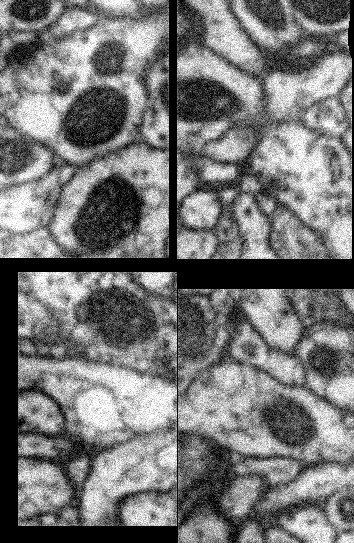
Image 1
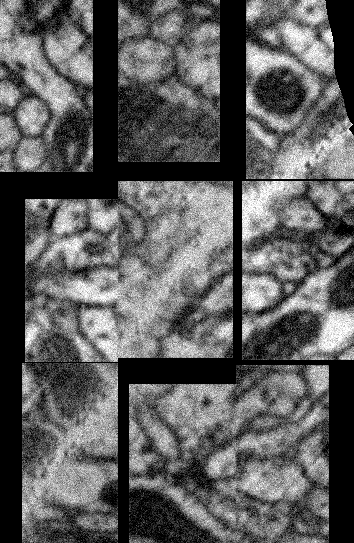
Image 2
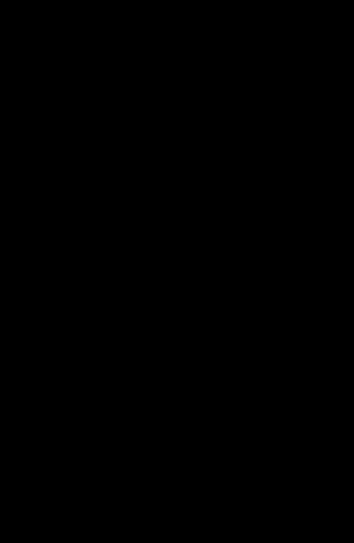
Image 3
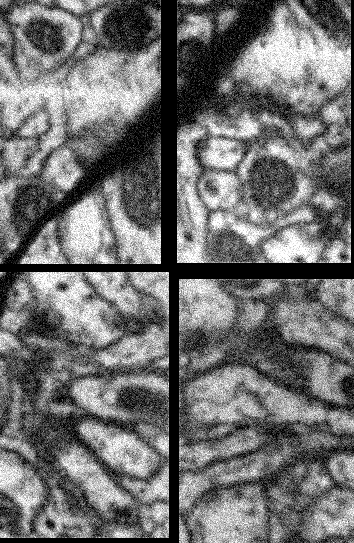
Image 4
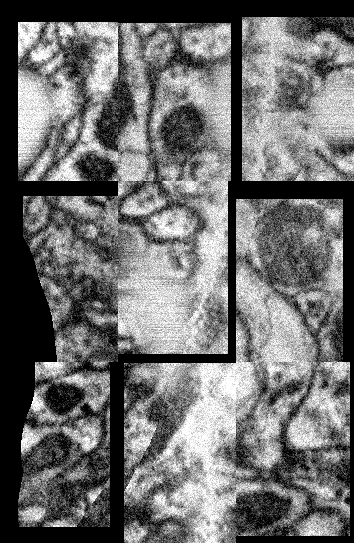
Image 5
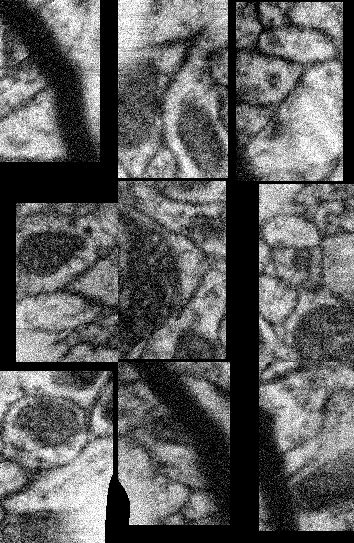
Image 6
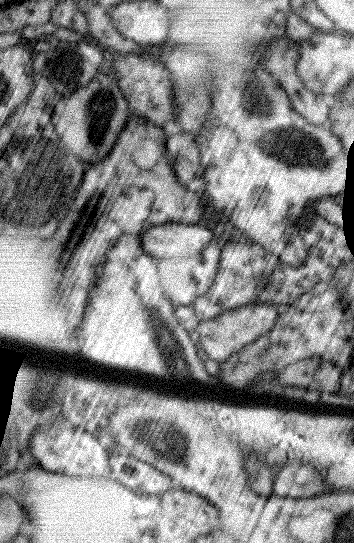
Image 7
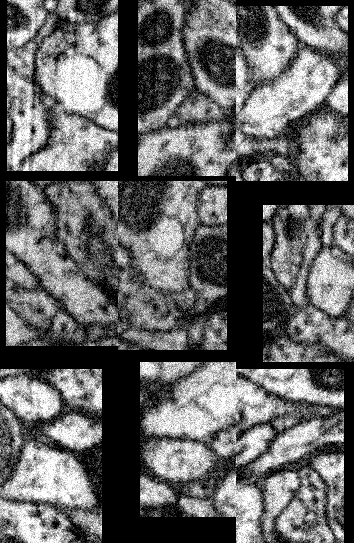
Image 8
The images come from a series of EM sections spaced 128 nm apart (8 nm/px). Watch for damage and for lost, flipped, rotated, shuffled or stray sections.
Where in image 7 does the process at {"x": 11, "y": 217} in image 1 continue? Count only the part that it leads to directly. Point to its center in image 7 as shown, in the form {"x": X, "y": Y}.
{"x": 28, "y": 182}

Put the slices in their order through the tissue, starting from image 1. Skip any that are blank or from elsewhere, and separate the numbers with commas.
1, 8, 4, 5, 7, 6, 2

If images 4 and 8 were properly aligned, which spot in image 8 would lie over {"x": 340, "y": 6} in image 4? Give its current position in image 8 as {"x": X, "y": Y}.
{"x": 340, "y": 27}

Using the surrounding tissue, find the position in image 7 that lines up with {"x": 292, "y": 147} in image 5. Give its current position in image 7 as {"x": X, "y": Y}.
{"x": 68, "y": 125}

